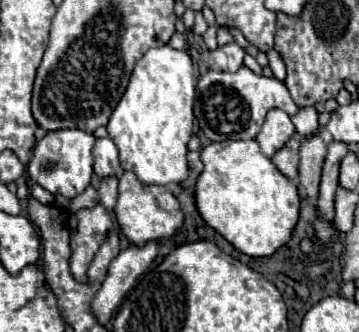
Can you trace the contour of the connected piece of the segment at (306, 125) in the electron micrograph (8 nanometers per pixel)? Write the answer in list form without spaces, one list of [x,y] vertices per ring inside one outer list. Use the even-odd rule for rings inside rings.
[[[305,107],[305,109],[299,109],[297,115],[291,117],[297,133],[301,137],[311,137],[311,135],[317,135],[319,133],[319,121],[317,121],[319,113],[315,107]]]

